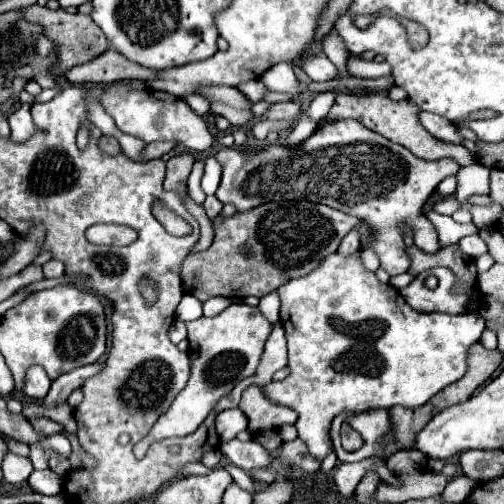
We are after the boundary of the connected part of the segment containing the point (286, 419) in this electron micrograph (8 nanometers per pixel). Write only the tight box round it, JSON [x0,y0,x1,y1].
[240,386,297,434]

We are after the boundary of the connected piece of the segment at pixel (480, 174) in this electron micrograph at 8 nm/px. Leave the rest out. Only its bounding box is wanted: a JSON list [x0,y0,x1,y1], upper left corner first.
[456,162,490,202]

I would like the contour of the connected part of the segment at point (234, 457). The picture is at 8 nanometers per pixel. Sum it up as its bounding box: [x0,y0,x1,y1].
[220,440,272,472]

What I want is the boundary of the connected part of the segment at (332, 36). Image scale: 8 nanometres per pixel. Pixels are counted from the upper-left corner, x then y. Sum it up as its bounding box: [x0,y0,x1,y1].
[322,29,349,78]

